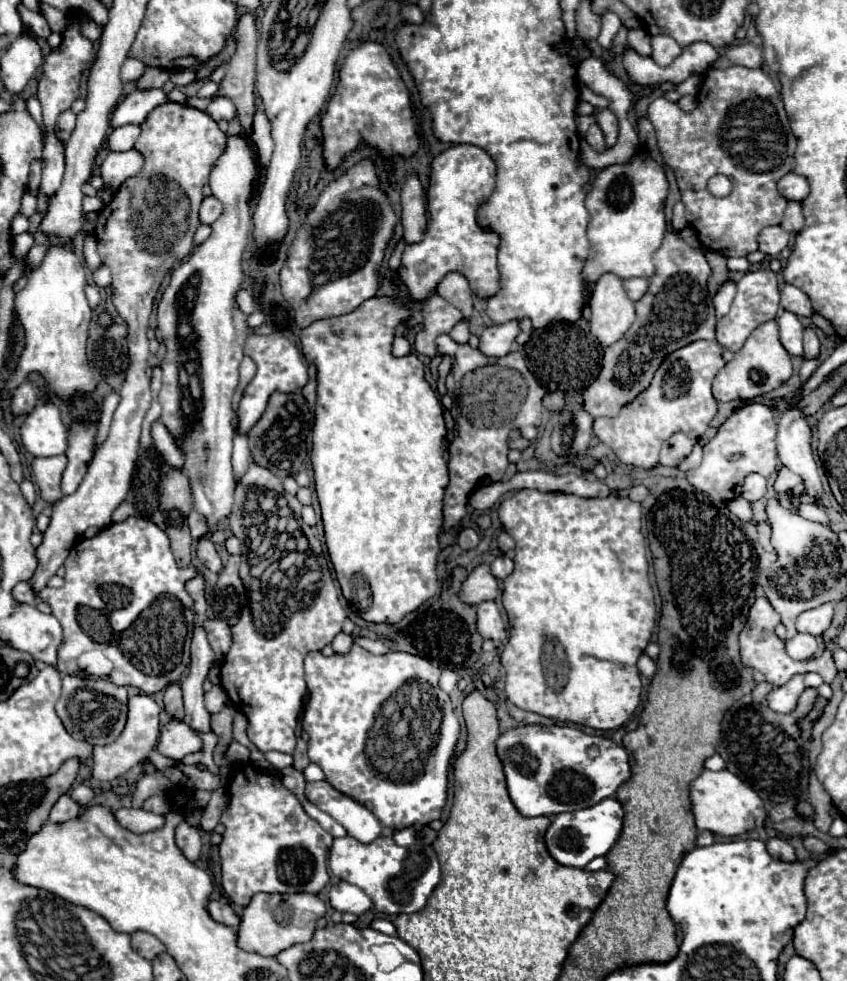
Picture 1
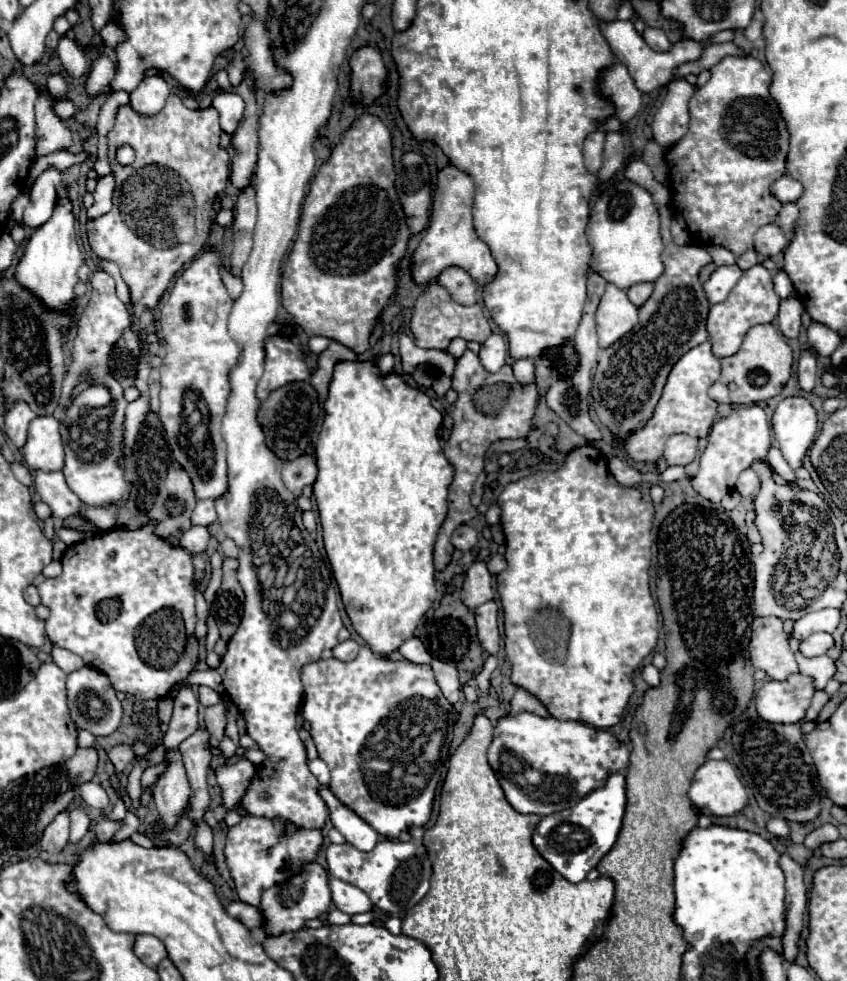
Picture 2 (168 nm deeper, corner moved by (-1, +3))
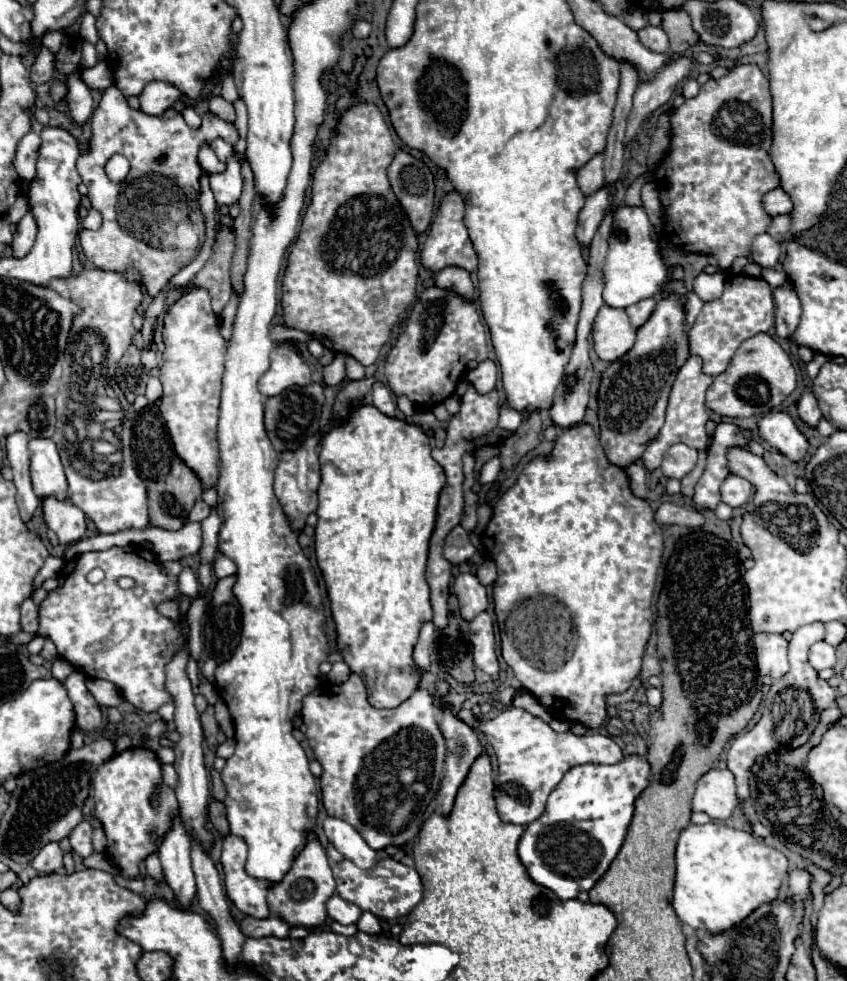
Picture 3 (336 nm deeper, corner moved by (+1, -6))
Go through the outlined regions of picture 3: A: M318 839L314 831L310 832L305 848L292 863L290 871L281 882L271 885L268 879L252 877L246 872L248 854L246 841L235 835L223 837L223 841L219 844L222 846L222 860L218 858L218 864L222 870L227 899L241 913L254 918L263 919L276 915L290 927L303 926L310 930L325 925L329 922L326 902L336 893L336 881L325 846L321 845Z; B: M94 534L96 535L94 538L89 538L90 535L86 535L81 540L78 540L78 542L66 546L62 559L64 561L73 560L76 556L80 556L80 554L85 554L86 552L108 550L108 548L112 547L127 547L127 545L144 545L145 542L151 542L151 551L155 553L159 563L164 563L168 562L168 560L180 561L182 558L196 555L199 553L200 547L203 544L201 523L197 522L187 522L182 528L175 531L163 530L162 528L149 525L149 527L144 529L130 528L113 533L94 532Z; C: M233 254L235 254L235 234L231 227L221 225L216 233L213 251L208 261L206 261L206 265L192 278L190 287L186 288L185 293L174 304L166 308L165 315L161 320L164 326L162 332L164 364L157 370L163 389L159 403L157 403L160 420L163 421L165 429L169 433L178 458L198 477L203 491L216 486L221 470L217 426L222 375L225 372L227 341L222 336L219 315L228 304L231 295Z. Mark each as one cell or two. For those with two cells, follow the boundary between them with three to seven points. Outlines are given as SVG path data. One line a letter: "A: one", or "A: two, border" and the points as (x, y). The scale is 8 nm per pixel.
A: two, border (271, 885), (267, 893), (268, 910), (271, 914)
B: one
C: two, border (190, 286), (203, 287), (207, 291), (210, 297), (211, 308), (218, 315)

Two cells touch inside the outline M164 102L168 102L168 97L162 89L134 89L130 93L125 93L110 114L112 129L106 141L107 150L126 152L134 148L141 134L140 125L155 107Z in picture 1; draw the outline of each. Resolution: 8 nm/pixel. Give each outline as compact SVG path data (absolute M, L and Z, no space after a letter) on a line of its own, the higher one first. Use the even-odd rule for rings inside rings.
M134 89L130 93L125 93L117 103L117 107L110 114L110 126L115 129L125 124L141 125L148 114L164 102L168 102L168 97L162 89Z
M125 124L119 128L111 129L107 137L106 148L114 152L126 152L135 147L135 142L141 134L140 125Z

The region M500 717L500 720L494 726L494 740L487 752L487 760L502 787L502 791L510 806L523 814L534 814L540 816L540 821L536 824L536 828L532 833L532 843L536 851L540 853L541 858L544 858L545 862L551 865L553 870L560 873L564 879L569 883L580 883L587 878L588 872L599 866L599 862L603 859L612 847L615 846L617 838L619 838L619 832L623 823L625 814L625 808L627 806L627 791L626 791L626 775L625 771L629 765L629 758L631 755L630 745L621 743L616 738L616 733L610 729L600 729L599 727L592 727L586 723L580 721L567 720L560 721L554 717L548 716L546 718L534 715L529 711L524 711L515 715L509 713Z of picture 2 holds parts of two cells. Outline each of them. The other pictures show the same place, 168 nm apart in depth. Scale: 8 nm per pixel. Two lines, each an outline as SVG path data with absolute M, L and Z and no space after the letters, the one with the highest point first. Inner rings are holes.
M524 711L515 715L509 713L500 717L494 726L494 740L487 752L487 760L502 787L510 806L523 814L539 815L540 818L576 805L580 799L605 784L609 772L626 771L631 755L630 745L621 743L610 729L592 727L580 721L560 721Z
M609 772L605 784L580 799L573 807L540 818L532 833L532 843L541 858L560 873L569 883L580 883L588 872L599 866L612 847L615 846L623 823L627 806L626 775Z

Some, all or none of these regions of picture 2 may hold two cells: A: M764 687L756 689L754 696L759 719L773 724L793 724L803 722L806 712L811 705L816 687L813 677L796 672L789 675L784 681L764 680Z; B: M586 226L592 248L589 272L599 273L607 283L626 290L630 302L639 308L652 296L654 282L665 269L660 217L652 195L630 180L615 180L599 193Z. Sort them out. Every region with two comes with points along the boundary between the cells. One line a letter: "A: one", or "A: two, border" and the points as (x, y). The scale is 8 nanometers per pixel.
A: one
B: two, border (653, 284), (651, 282), (638, 282), (632, 284), (626, 290)

